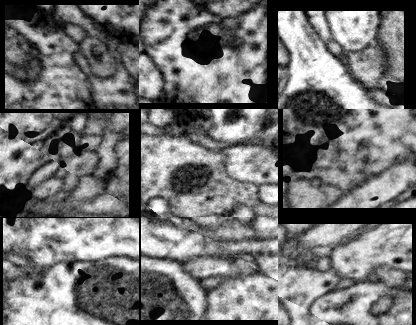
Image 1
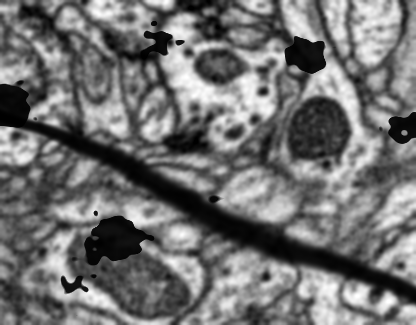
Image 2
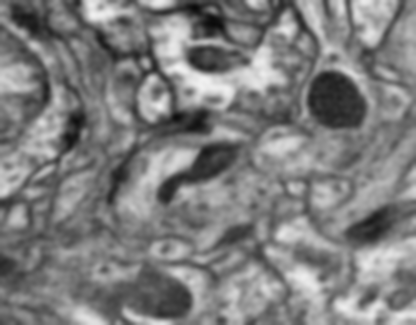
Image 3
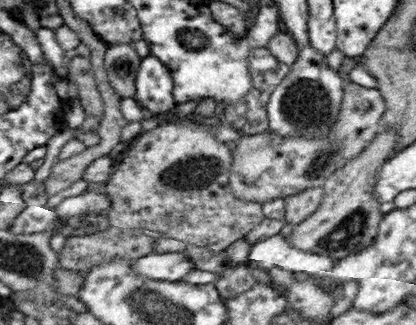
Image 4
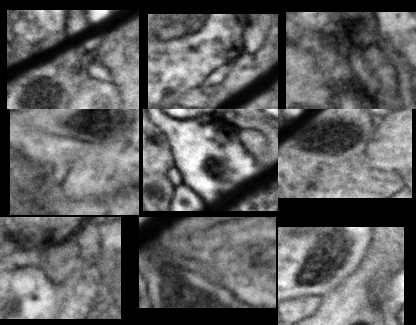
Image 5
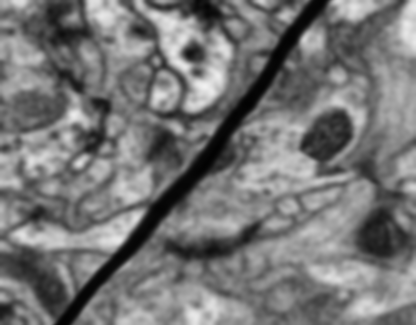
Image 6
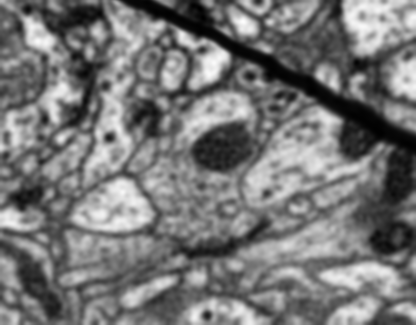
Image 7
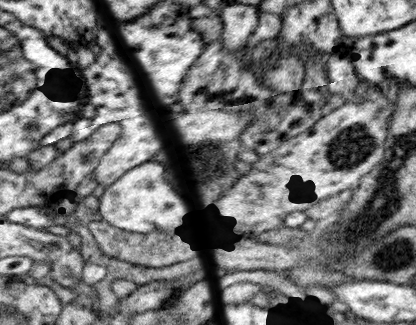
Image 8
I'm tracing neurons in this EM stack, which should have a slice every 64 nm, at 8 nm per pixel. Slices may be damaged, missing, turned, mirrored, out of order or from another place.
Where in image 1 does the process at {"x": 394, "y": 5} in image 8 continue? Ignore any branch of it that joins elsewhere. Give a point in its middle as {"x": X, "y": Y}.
{"x": 353, "y": 15}

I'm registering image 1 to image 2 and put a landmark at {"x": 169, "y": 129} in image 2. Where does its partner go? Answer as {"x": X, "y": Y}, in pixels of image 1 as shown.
{"x": 161, "y": 89}

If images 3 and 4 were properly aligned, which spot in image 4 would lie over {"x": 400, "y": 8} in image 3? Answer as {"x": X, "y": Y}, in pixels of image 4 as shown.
{"x": 388, "y": 14}

